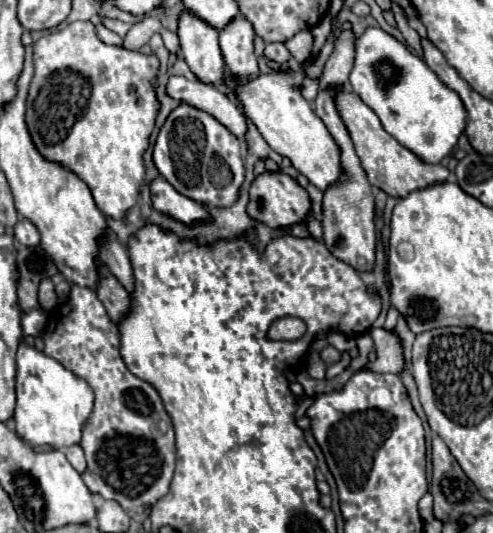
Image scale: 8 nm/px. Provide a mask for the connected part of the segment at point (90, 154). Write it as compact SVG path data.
M74 21L70 24L63 22L50 29L34 43L34 67L36 73L26 101L26 123L34 145L46 159L54 159L64 167L70 167L70 171L74 171L88 185L98 209L104 215L122 219L140 195L140 185L146 171L142 155L148 149L148 137L160 113L160 101L154 91L160 67L158 57L106 45L96 35L92 21Z

